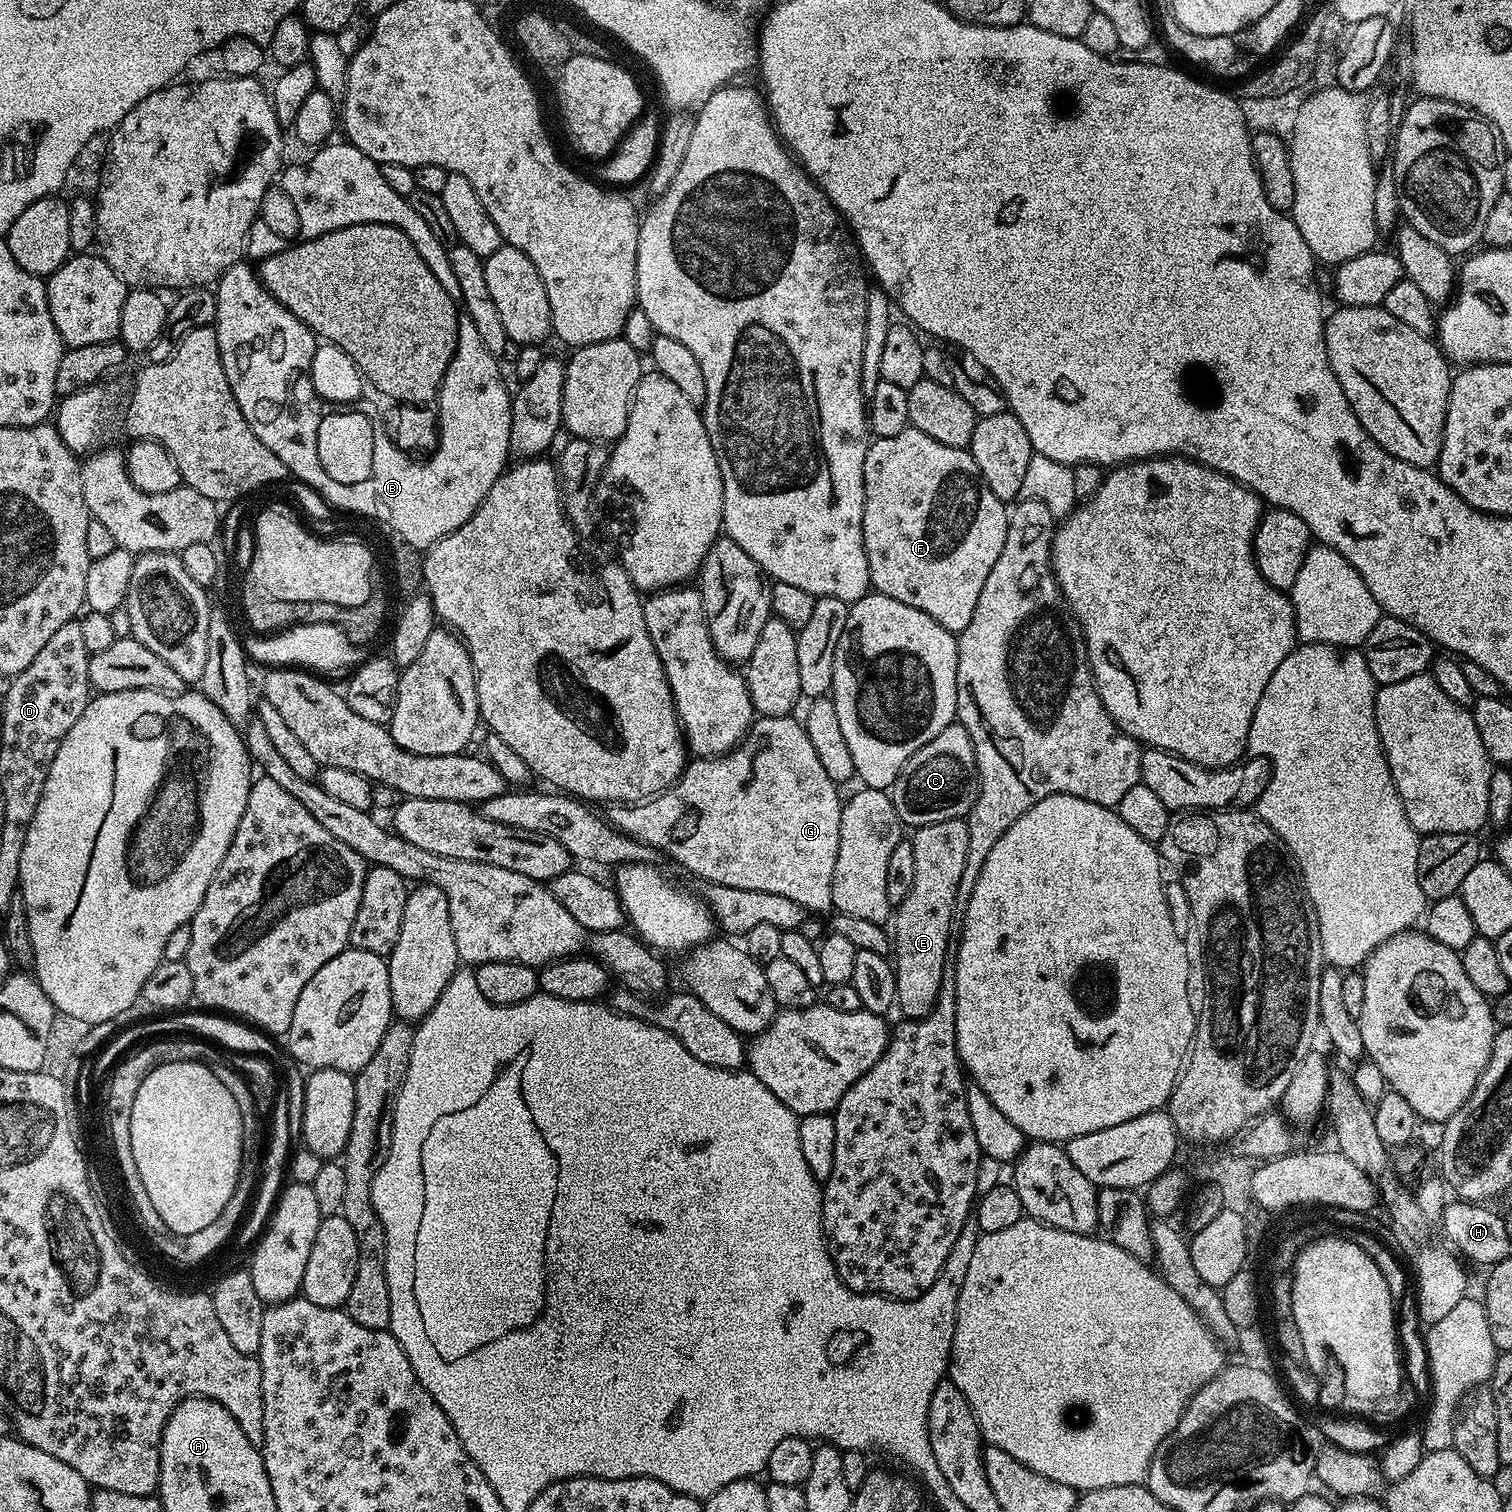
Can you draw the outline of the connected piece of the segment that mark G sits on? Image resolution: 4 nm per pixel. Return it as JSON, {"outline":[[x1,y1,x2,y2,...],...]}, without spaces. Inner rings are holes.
{"outline":[[795,715,760,716,753,719,751,728,743,740,723,756,696,758,685,767,680,779,672,787,659,792,650,800,642,800,639,804,614,804,606,812,606,819,622,834,640,840,650,847,664,852,677,860,688,872,701,876,701,881,722,886,738,886,738,890,762,890,766,894,782,894,782,898,790,898,790,902,798,902,812,914,824,914,832,908,832,879,834,878,834,862,838,862,838,842,840,841,840,810,842,807,841,789,826,775,826,769,818,759,814,745,810,743,810,734,806,734,803,723,795,720]]}

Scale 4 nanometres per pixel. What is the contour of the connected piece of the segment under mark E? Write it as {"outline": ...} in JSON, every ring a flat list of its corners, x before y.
{"outline":[[961,818,930,822,919,825,913,832,916,833,911,833,910,839,914,846,914,886,894,908,896,1008,909,1021,920,1020,936,1005,942,970,950,959,948,939,954,936,952,919,958,916,958,882,962,882,962,870,966,870,968,821]]}

